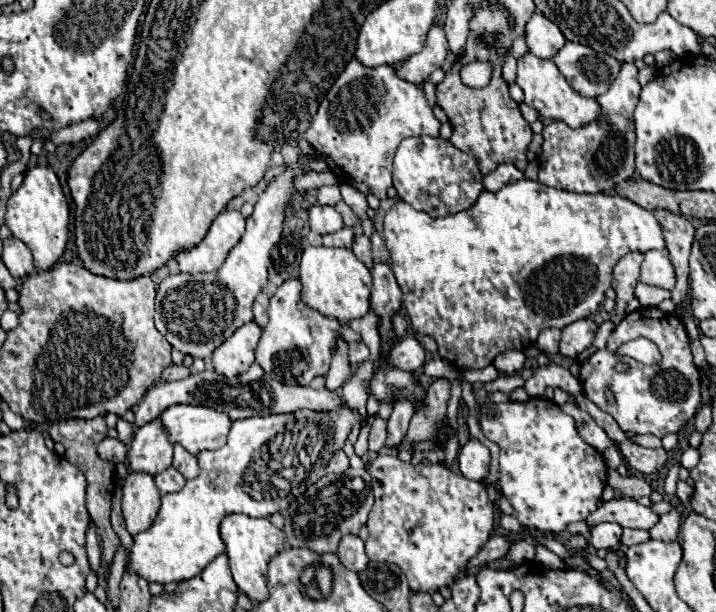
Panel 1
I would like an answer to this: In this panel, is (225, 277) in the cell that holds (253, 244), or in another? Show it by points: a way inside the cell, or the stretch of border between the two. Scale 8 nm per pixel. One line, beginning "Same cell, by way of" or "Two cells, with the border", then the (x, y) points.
Same cell, by way of (247, 270)

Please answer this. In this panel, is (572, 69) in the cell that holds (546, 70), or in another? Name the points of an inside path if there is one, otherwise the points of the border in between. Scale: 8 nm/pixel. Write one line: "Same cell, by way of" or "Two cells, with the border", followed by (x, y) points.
Two cells, with the border (552, 59), (553, 63), (557, 65), (559, 71), (563, 74), (563, 77), (567, 80), (567, 83), (579, 95), (596, 98)

